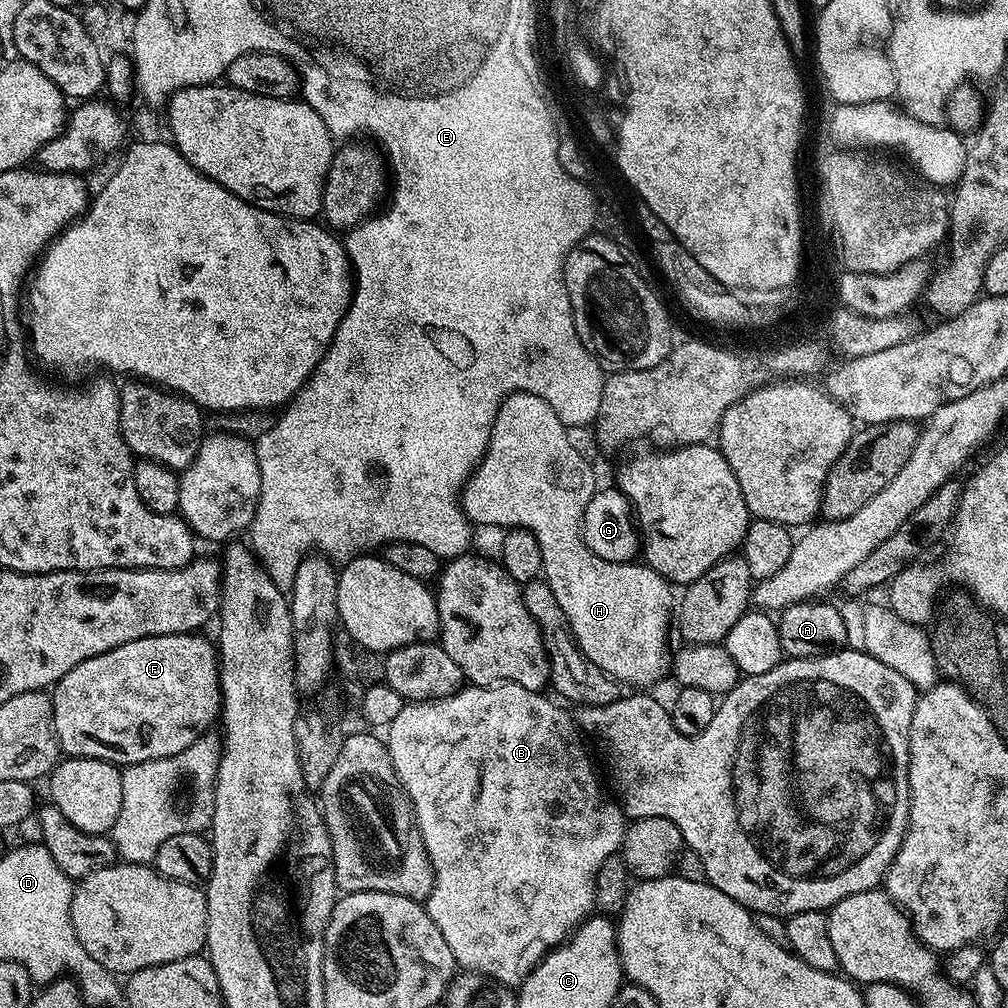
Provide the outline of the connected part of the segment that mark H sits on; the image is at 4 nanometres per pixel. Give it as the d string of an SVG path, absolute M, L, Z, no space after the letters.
M515 392L510 394L504 401L500 403L496 417L494 418L494 426L490 434L490 442L488 449L484 451L484 457L480 460L480 465L476 471L472 473L467 484L464 485L459 493L458 499L460 507L464 510L464 515L468 517L473 525L479 524L497 524L500 530L510 528L525 528L530 530L530 534L534 534L534 538L538 538L538 550L542 554L542 566L544 571L542 579L550 586L550 590L554 590L554 598L558 598L558 606L562 606L562 614L566 614L566 622L572 630L572 637L576 639L576 644L582 650L582 654L586 658L590 658L590 662L595 664L611 676L613 680L621 685L633 684L633 689L648 690L651 684L656 684L663 678L664 672L670 668L670 651L668 652L668 623L673 623L674 616L668 613L668 607L673 607L674 596L672 600L673 585L664 577L659 576L653 568L648 567L644 562L629 562L627 564L619 564L618 562L606 562L606 558L598 558L598 554L594 554L594 550L590 550L590 546L586 546L584 536L580 533L580 524L584 521L584 511L586 510L586 502L590 502L590 498L598 490L596 484L596 476L592 473L592 468L588 465L589 457L585 453L579 452L570 444L567 438L568 429L565 428L563 422L558 418L558 414L554 414L554 410L550 410L550 402L546 402L542 398L538 398L529 392Z

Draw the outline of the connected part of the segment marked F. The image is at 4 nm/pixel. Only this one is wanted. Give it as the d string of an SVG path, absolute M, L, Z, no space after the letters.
M204 634L147 636L78 662L50 692L52 725L61 753L68 758L85 756L127 766L177 756L201 739L215 720L217 723L222 697L217 645L200 635Z

